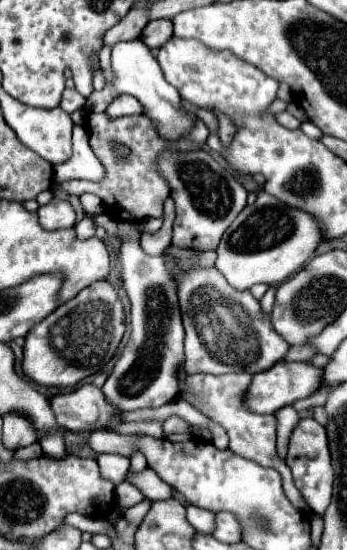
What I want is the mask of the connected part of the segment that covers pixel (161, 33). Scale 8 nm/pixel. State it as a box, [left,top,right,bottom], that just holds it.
[141,19,173,49]

